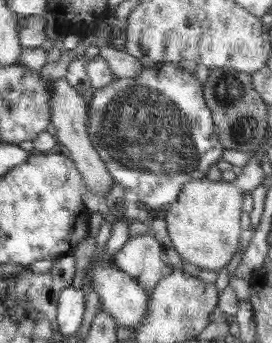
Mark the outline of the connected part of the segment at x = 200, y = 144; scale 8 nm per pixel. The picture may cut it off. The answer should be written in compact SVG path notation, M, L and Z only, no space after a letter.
M167 62L158 66L145 68L138 76L134 76L134 78L119 78L104 88L93 90L88 118L88 134L90 140L93 142L93 147L98 151L100 158L106 163L108 172L112 175L115 182L123 186L123 188L130 189L136 193L139 200L149 210L160 209L167 207L170 203L177 202L178 195L181 194L185 184L206 177L206 172L208 172L210 164L218 162L218 158L222 154L222 146L220 146L220 138L217 136L212 110L206 108L206 102L204 102L205 94L202 94L202 83L196 78L194 73L185 71L181 63Z

